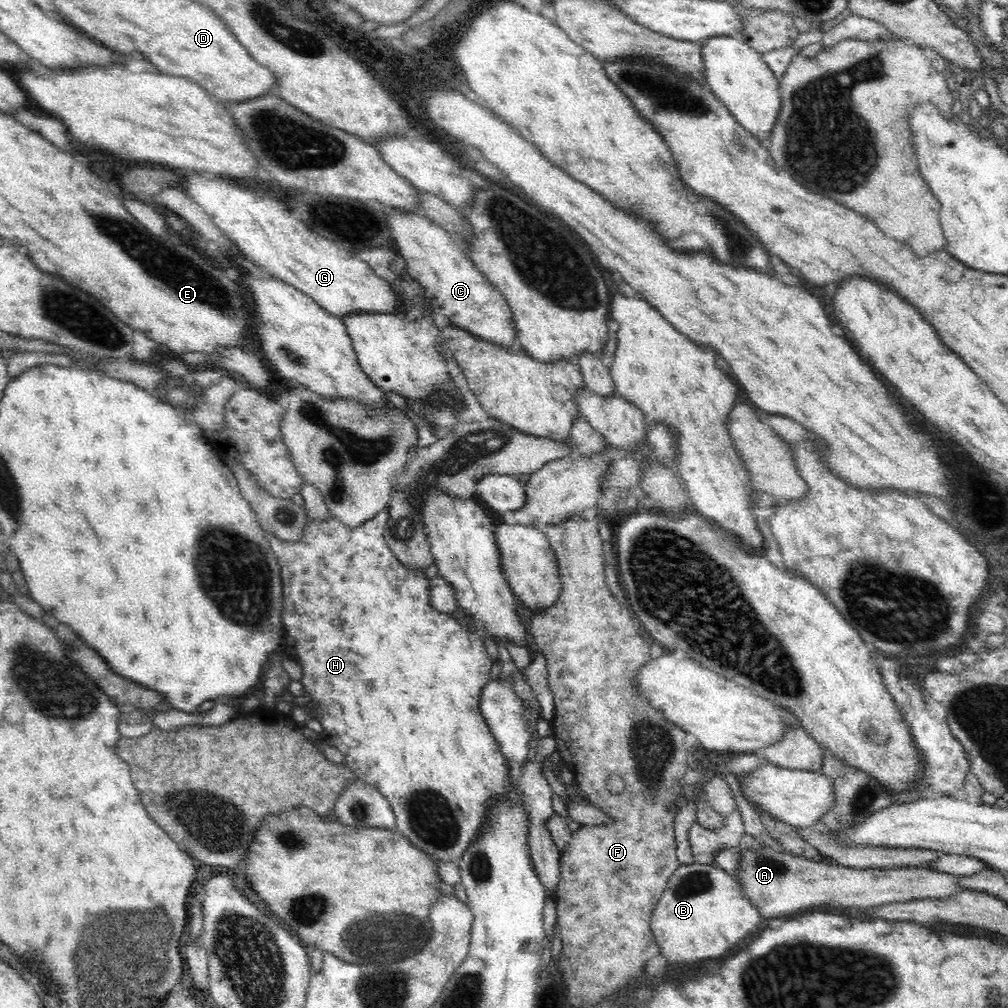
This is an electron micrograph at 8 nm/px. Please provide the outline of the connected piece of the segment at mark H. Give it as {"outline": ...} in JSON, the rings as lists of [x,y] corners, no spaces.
{"outline":[[[388,508],[370,520],[357,527],[347,527],[342,521],[328,516],[326,520],[312,519],[308,516],[303,535],[295,541],[280,540],[272,533],[266,532],[274,555],[282,568],[284,582],[284,604],[282,604],[283,651],[290,655],[302,667],[303,691],[310,696],[309,704],[296,706],[290,716],[296,724],[306,726],[310,720],[318,720],[323,726],[322,735],[329,744],[336,746],[345,756],[344,763],[352,769],[352,773],[362,782],[374,785],[385,799],[392,805],[396,815],[394,830],[404,835],[412,844],[426,853],[444,860],[444,862],[460,862],[462,853],[477,837],[478,829],[486,824],[489,802],[496,795],[505,795],[514,787],[509,778],[506,759],[501,748],[494,740],[485,718],[479,707],[479,696],[482,688],[490,682],[492,660],[486,651],[484,637],[480,632],[466,624],[464,617],[456,614],[439,612],[430,602],[431,580],[426,576],[426,570],[409,570],[396,556],[387,544],[384,536],[388,522]]]}

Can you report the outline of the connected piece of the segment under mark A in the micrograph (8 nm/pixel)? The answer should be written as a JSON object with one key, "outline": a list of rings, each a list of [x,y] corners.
{"outline":[[[770,847],[740,848],[740,870],[732,872],[732,877],[742,883],[748,899],[756,903],[760,915],[766,920],[774,920],[776,916],[820,908],[818,904],[840,904],[844,908],[870,908],[876,905],[894,902],[910,902],[910,900],[924,900],[924,898],[939,898],[946,900],[960,892],[960,877],[952,873],[934,871],[928,867],[897,867],[890,869],[855,869],[842,865],[830,865],[826,862],[816,862],[783,850],[773,851]]]}

